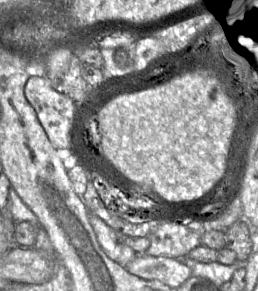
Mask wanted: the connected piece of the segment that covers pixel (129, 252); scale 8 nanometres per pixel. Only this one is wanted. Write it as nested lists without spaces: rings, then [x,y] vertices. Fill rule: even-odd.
[[[92,213],[89,214],[89,222],[100,246],[111,260],[125,268],[136,257],[137,253],[122,241],[123,234],[115,231]]]

